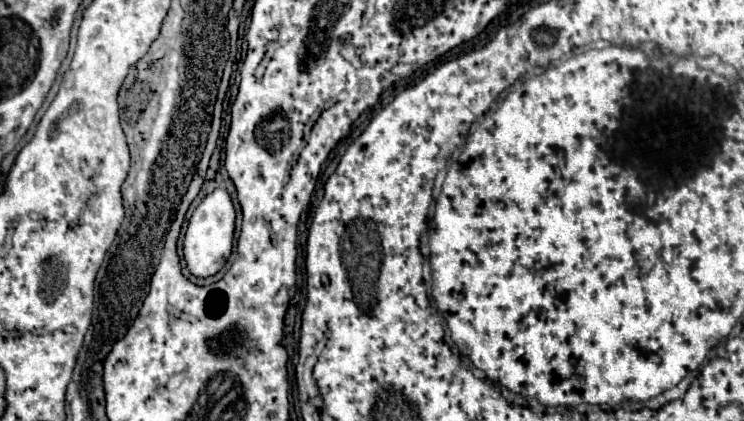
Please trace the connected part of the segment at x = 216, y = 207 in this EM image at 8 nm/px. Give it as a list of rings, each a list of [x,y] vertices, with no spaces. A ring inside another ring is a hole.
[[[216,189],[214,193],[206,195],[202,203],[196,207],[184,235],[184,261],[194,277],[216,275],[226,265],[232,253],[234,221],[236,221],[236,213],[226,189]]]

